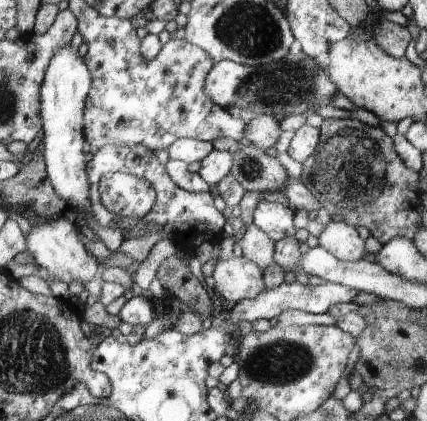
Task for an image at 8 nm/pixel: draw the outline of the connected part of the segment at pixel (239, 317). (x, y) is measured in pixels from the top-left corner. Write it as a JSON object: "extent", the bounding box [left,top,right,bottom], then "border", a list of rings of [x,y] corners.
{"extent":[230,280,359,323],"border":[[[285,280],[278,286],[273,288],[266,288],[262,293],[259,293],[254,299],[243,299],[239,301],[230,310],[230,321],[232,323],[258,321],[258,319],[272,319],[280,315],[282,311],[287,309],[302,309],[308,313],[327,313],[328,308],[336,303],[352,302],[354,296],[359,293],[355,289],[335,284],[334,282],[324,282],[320,285],[312,285],[312,283],[298,282],[298,280],[290,283]]]}

